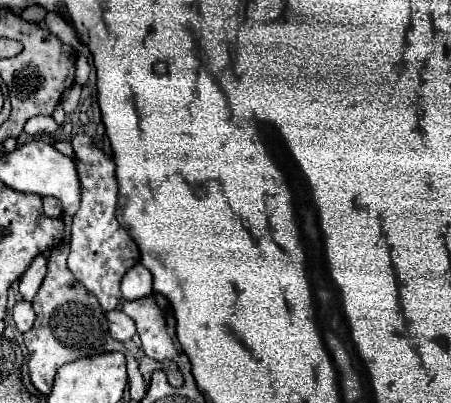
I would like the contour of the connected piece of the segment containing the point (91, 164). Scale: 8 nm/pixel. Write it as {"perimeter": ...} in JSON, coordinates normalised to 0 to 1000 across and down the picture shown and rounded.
{"perimeter":[[[171,335],[157,345],[157,355],[166,370],[166,404],[180,444],[180,514],[162,538],[157,563],[153,667],[215,737],[228,772],[246,772],[268,747],[264,702],[273,682],[308,648],[308,618],[255,538],[264,484],[255,400],[233,385],[193,335]]]}

